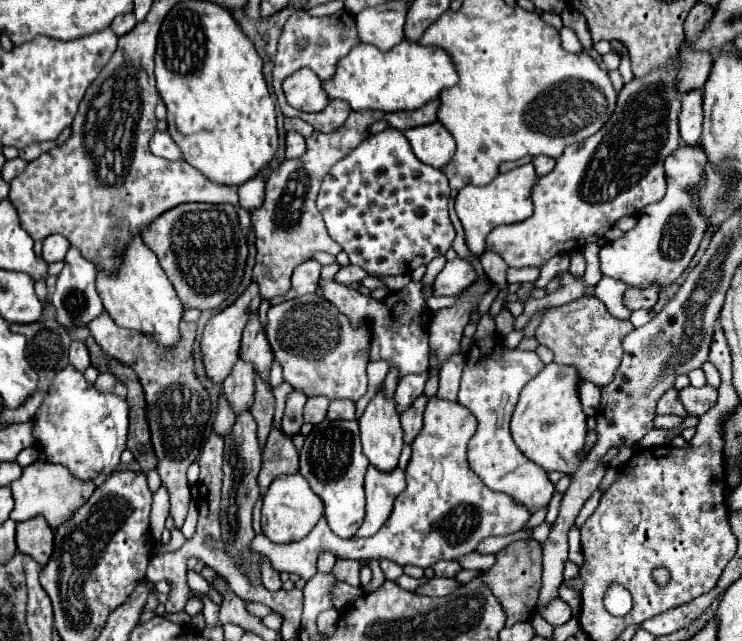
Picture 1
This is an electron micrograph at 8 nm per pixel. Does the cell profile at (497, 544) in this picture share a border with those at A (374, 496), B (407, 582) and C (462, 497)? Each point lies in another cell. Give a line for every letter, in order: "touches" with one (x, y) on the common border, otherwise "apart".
A: apart
B: apart
C: touches (497, 536)

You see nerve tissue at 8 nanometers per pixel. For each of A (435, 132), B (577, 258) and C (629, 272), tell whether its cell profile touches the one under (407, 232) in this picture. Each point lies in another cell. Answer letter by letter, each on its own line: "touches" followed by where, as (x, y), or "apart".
A: touches (416, 156)
B: apart
C: apart

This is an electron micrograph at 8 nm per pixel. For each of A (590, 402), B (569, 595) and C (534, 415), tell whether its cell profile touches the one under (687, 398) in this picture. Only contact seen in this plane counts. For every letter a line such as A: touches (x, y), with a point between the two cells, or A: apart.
A: apart
B: apart
C: apart

